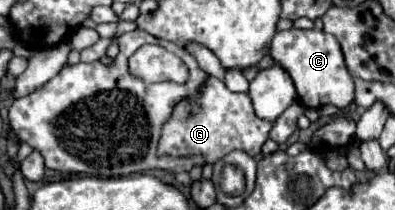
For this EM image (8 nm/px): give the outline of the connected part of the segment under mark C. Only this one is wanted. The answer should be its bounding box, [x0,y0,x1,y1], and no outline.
[269,29,353,109]

